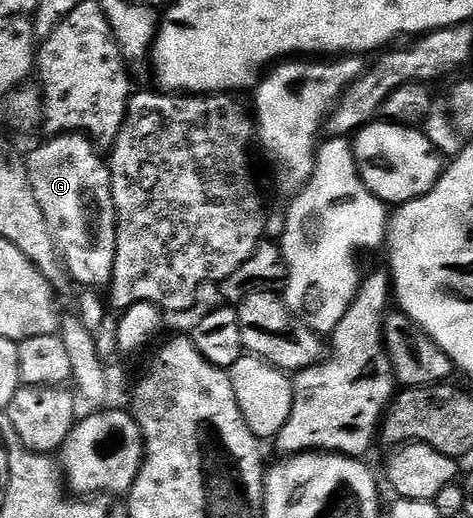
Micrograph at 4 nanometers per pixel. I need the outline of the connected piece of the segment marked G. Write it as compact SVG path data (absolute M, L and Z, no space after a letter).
M58 134L45 141L49 142L30 152L27 173L35 192L35 200L39 200L39 208L43 210L43 216L57 245L57 253L76 285L79 283L83 288L106 287L113 280L117 247L117 209L113 203L113 185L109 179L106 159L83 134Z

